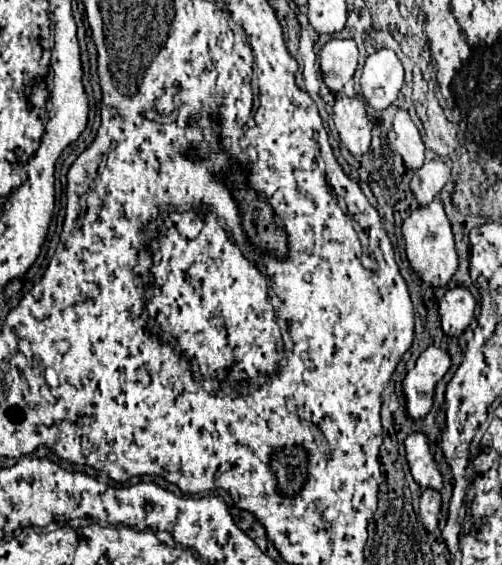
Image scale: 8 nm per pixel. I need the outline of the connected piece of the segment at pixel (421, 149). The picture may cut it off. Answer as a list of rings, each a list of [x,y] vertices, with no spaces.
[[[407,110],[397,112],[393,120],[393,134],[395,134],[395,148],[401,154],[405,166],[411,170],[421,168],[425,160],[425,144]]]

